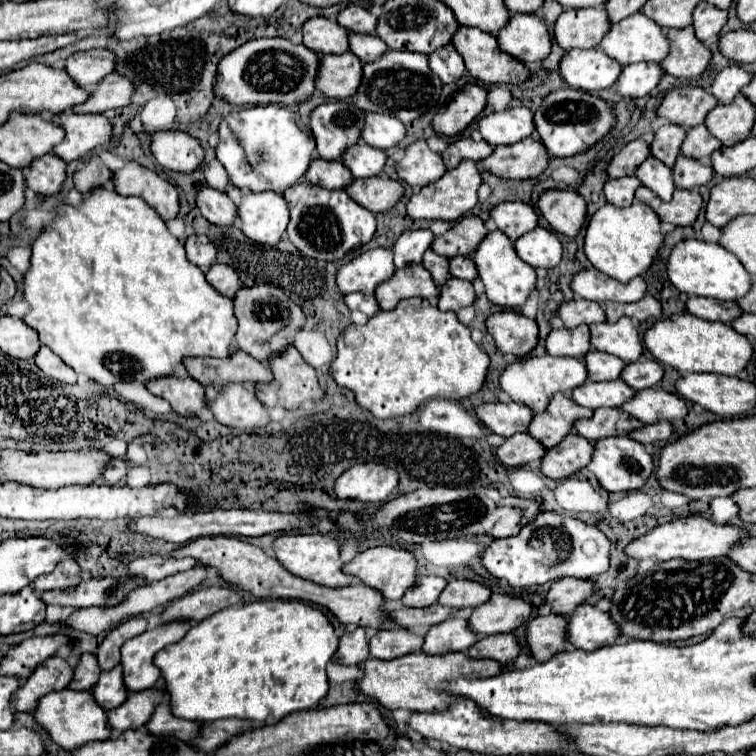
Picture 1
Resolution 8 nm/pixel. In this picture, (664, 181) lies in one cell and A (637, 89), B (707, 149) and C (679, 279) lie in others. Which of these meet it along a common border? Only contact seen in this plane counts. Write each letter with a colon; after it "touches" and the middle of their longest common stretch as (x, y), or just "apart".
A: apart
B: apart
C: apart

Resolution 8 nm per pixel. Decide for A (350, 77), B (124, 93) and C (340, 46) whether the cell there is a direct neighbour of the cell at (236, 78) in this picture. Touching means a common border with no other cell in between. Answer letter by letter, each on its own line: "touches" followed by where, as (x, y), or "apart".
A: touches (317, 73)
B: apart
C: touches (310, 48)

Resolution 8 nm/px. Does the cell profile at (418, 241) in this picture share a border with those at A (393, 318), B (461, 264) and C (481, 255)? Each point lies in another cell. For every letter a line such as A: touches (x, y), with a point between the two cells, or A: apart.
A: apart
B: apart
C: apart

